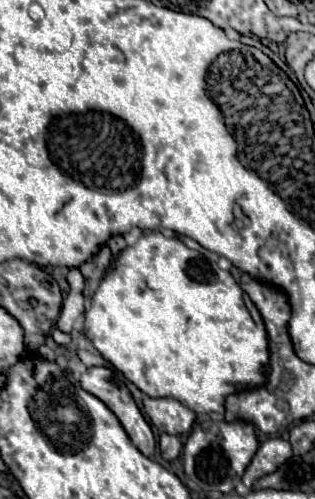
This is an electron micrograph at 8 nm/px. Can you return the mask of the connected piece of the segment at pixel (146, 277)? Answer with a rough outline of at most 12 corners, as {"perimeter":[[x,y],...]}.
{"perimeter":[[158,231],[112,257],[84,335],[194,413],[266,379],[240,285]]}

